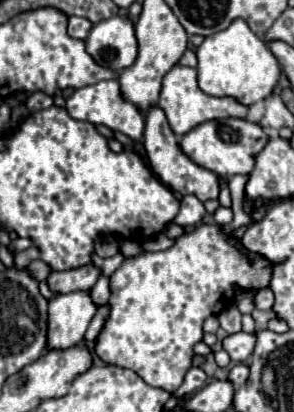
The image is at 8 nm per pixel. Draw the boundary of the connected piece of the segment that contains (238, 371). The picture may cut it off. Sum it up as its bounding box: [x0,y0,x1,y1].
[229,363,249,387]

